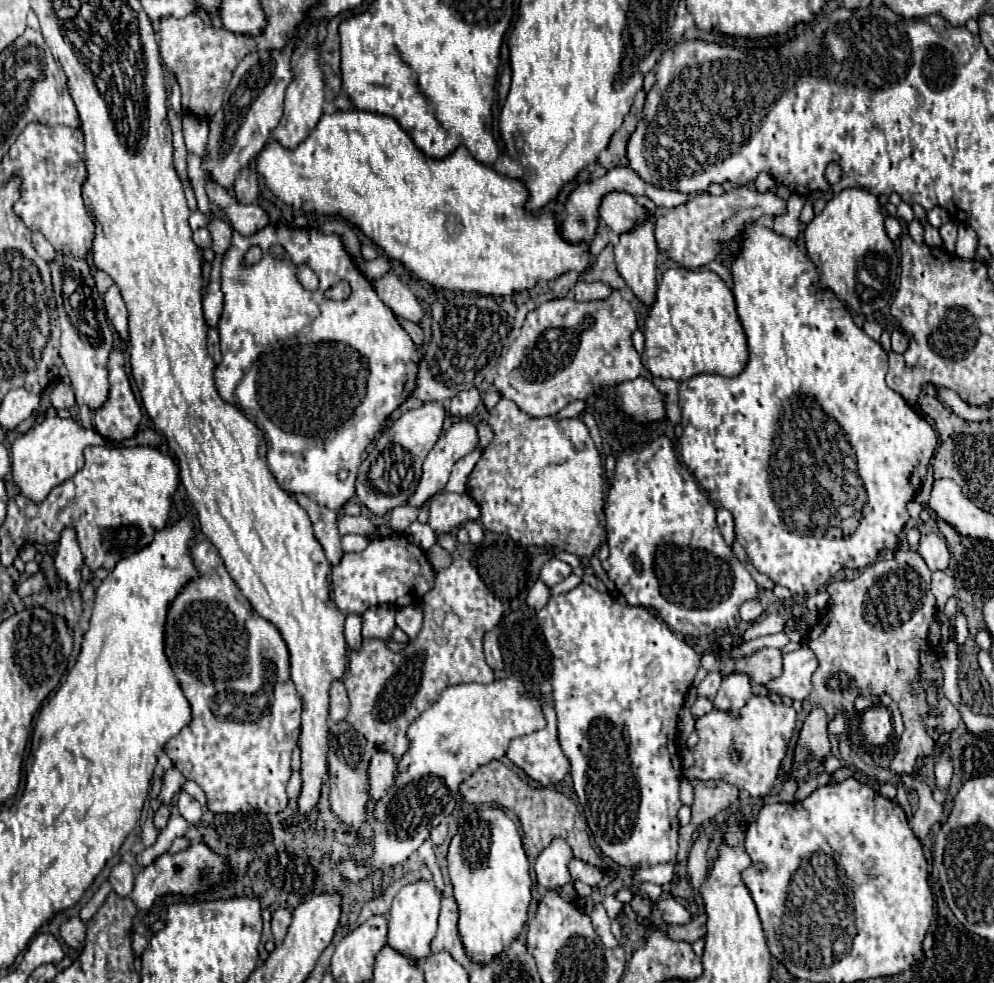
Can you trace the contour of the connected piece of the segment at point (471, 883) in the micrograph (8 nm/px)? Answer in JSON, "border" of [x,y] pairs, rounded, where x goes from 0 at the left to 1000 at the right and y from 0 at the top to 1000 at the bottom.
{"border":[[[488,818],[476,824],[454,852],[450,883],[458,905],[458,916],[462,920],[462,950],[466,962],[478,979],[490,981],[496,973],[510,964],[516,954],[522,952],[534,918],[532,875],[528,871],[520,838],[498,818]]]}

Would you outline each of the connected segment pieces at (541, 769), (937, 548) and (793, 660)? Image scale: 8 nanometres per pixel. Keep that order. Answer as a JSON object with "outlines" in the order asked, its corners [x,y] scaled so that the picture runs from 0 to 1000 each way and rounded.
{"outlines":[[[[548,696],[542,698],[542,704],[546,704],[544,716],[546,716],[546,728],[548,728],[550,739],[540,743],[540,745],[536,745],[536,747],[530,747],[530,749],[514,753],[512,763],[510,763],[508,769],[512,769],[512,773],[520,781],[524,781],[532,791],[542,796],[546,802],[552,802],[552,800],[562,798],[568,791],[568,787],[572,785],[572,775],[566,769],[564,759],[560,755],[560,728],[558,728],[558,722],[556,722],[556,710],[554,710],[554,706],[548,706],[548,704],[552,704],[552,696],[550,698]]],[[[937,541],[937,543],[929,545],[923,562],[929,566],[931,574],[937,580],[953,580],[955,562],[953,562],[953,551],[951,551],[951,547],[947,543]]],[[[804,659],[800,663],[788,665],[788,684],[768,696],[774,704],[792,708],[796,712],[810,712],[816,702],[816,686],[822,680],[822,669],[814,659]]]]}

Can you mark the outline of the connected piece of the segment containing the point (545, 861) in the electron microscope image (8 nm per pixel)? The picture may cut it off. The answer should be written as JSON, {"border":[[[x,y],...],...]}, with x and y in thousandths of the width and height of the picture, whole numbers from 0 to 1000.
{"border":[[[558,852],[540,873],[538,889],[540,897],[552,905],[562,905],[574,897],[572,877],[576,875],[574,861],[566,852]]]}

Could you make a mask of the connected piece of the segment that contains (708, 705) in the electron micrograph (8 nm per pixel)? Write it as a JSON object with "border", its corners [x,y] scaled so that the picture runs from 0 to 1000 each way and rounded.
{"border":[[[703,708],[701,712],[699,712],[699,716],[695,718],[695,724],[697,724],[697,728],[707,728],[707,726],[711,726],[711,724],[715,724],[717,722],[717,712],[715,710],[707,710],[707,708]]]}

